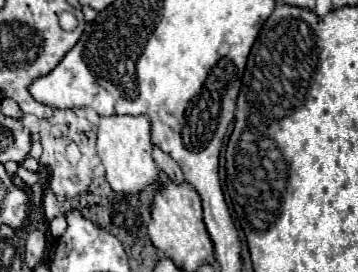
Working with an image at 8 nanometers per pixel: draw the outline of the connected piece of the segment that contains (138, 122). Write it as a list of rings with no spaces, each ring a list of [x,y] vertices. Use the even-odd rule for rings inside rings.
[[[102,116],[98,126],[98,154],[106,168],[106,180],[116,194],[138,194],[158,178],[152,160],[150,120],[146,116]]]

